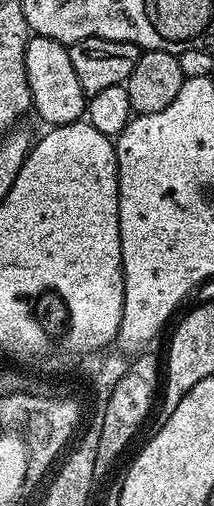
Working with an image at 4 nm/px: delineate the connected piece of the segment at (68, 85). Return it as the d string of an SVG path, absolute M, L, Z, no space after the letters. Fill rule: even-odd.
M32 34L28 38L24 61L34 112L37 112L48 126L77 123L85 115L86 97L82 86L78 86L78 74L74 74L67 47L54 38Z

